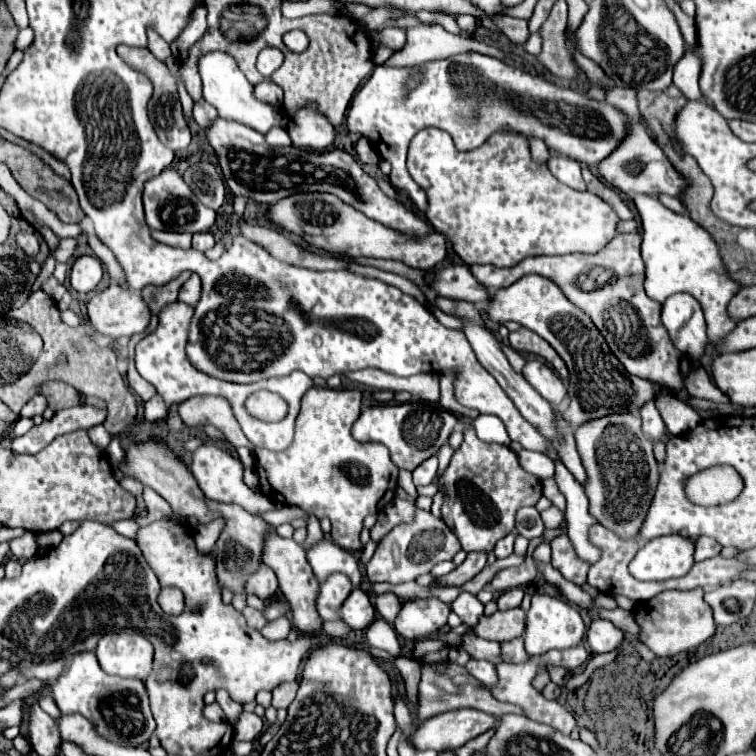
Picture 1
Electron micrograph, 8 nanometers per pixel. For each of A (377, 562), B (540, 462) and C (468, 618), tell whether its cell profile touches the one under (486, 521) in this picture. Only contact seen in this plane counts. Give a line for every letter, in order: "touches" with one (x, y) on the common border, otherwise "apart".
A: touches (452, 532)
B: touches (527, 470)
C: apart

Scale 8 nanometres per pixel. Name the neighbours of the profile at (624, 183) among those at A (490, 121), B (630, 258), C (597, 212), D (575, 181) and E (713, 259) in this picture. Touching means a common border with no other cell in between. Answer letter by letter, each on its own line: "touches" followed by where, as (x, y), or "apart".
A: touches (618, 146)
B: apart
C: apart
D: apart
E: touches (645, 194)

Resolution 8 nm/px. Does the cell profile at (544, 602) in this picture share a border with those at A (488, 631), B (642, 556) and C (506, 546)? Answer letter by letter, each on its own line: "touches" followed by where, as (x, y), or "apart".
A: touches (525, 624)
B: apart
C: apart

